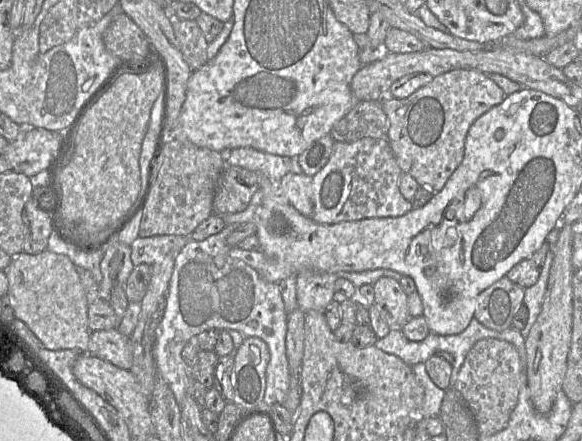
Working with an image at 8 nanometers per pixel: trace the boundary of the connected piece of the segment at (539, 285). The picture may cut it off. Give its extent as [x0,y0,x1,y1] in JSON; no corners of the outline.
[520,250,554,340]

